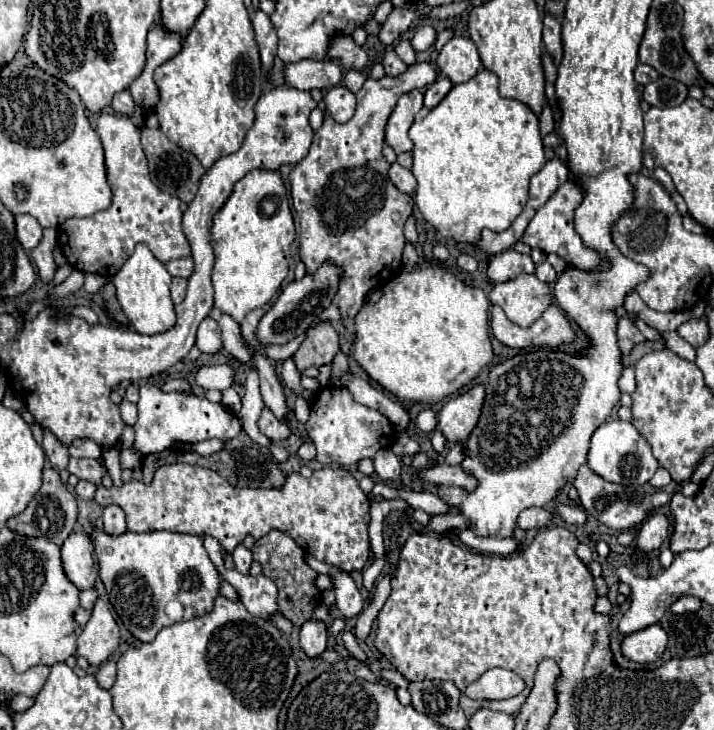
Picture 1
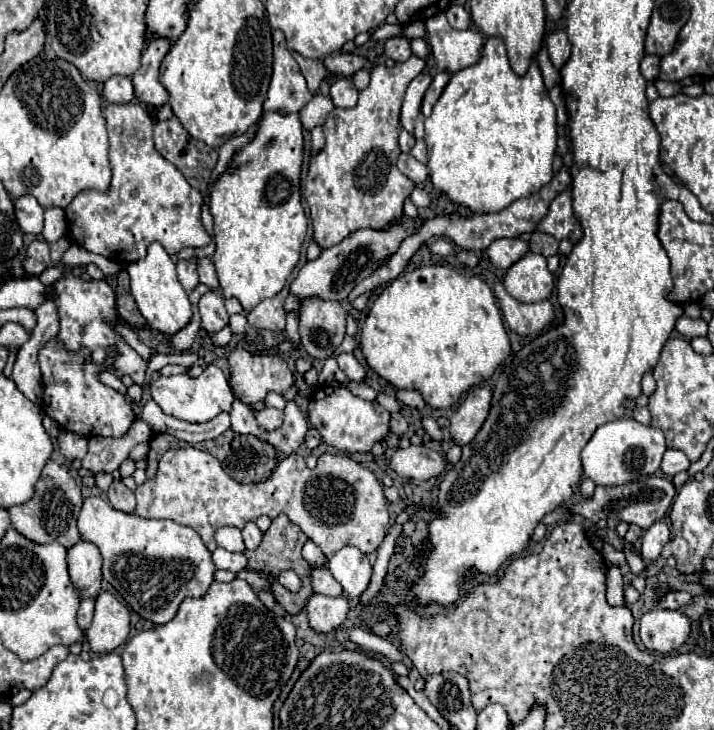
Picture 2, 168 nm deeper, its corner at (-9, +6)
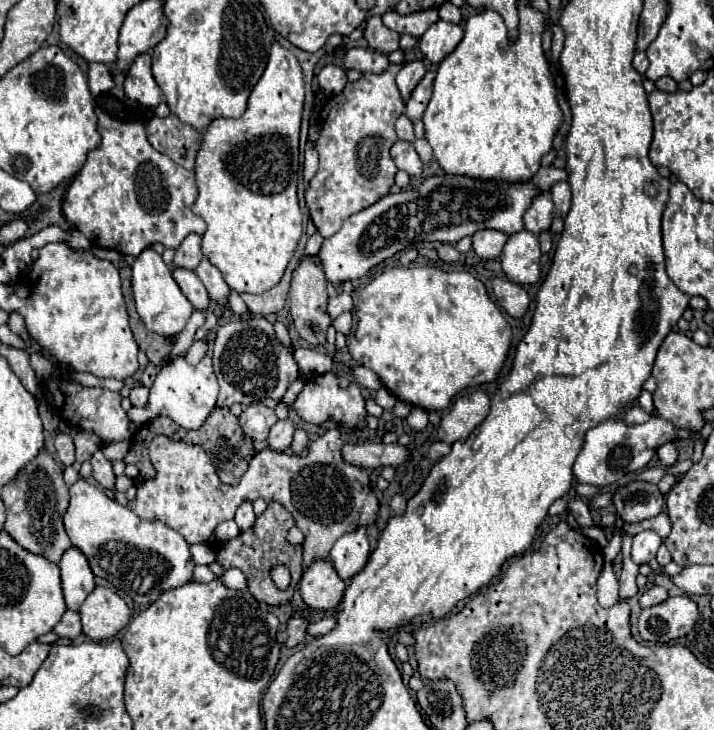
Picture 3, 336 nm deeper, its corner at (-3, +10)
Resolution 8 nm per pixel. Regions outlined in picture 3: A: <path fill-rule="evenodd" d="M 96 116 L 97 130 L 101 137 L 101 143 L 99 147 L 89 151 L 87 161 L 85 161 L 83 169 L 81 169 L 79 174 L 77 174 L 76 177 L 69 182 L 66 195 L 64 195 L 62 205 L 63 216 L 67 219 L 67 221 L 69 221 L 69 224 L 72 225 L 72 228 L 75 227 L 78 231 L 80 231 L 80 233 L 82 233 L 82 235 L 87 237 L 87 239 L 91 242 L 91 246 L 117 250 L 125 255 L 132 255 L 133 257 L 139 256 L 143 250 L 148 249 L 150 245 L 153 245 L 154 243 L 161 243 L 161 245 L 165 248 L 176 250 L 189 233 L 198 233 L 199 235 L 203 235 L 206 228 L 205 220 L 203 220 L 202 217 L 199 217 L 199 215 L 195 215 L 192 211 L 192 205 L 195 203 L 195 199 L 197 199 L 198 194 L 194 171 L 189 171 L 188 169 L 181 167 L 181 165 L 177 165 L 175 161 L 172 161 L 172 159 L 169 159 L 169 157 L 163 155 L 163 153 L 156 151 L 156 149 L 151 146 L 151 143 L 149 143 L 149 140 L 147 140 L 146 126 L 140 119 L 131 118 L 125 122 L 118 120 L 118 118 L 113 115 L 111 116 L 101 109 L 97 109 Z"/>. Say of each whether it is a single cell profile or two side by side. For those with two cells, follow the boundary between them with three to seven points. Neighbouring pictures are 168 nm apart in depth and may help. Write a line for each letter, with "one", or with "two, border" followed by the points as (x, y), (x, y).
A: one

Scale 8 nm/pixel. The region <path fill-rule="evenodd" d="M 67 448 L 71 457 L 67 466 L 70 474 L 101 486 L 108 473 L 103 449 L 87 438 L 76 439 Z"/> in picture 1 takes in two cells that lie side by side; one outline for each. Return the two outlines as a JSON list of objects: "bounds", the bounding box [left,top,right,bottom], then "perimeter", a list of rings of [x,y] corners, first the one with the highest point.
[{"bounds":[67,439,103,459],"perimeter":[[[76,439],[67,448],[69,449],[69,456],[71,458],[97,459],[103,457],[103,449],[101,449],[99,445],[94,443],[91,439]]]},{"bounds":[68,458,107,486],"perimeter":[[[70,458],[68,471],[80,480],[87,480],[95,483],[95,486],[103,484],[103,477],[107,475],[105,458]]]}]

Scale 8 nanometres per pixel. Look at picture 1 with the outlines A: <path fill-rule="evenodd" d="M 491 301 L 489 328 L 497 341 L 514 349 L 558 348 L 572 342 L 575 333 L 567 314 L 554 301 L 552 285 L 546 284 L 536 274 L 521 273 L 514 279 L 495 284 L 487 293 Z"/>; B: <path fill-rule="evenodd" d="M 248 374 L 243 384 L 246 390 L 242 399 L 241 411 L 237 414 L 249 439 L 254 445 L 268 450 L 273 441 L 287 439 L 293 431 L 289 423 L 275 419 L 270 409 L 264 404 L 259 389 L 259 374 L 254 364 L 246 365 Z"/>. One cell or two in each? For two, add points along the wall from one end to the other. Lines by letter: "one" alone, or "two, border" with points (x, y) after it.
A: two, border (553, 300), (527, 326), (520, 326), (514, 323), (497, 304), (491, 304)
B: two, border (266, 408), (259, 414), (256, 424), (257, 428), (271, 442)

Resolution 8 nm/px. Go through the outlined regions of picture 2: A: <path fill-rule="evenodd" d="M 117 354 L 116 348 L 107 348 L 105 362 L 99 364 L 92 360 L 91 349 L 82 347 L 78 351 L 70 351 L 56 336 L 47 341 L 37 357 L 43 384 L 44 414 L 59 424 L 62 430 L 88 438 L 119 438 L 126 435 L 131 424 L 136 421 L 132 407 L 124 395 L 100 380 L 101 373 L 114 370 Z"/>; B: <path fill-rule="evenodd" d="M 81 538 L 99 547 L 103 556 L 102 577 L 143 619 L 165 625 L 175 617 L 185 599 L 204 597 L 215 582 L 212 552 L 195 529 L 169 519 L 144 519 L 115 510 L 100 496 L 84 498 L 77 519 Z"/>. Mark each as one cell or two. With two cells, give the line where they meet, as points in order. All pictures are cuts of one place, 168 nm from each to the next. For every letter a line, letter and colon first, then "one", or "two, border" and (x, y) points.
A: one
B: one

